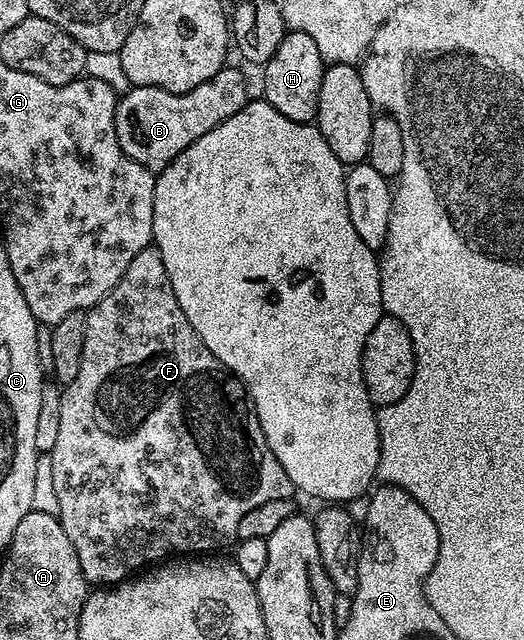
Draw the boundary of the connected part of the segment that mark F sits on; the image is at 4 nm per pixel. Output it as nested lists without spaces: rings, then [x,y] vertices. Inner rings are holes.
[[[151,247],[140,251],[140,255],[136,255],[132,259],[132,263],[128,263],[128,271],[124,271],[120,283],[116,283],[116,287],[112,287],[112,291],[108,291],[108,295],[104,295],[104,299],[100,299],[100,303],[96,303],[90,309],[85,310],[85,314],[84,355],[80,355],[80,371],[77,373],[76,379],[72,379],[72,383],[61,390],[60,431],[57,432],[56,445],[52,447],[48,456],[52,463],[52,484],[56,490],[56,503],[58,504],[57,519],[64,527],[64,532],[67,533],[68,539],[72,539],[72,547],[76,547],[76,555],[80,559],[80,567],[84,571],[84,579],[91,586],[109,587],[111,585],[117,585],[119,581],[125,581],[127,577],[137,574],[139,571],[145,570],[155,563],[165,562],[175,555],[209,554],[206,553],[209,549],[218,549],[225,541],[231,540],[230,542],[233,542],[237,538],[240,519],[244,519],[244,514],[247,511],[252,511],[252,507],[260,507],[260,503],[269,503],[272,499],[293,498],[295,496],[296,490],[292,479],[288,479],[284,467],[280,467],[276,455],[272,455],[272,451],[264,439],[264,431],[260,427],[260,419],[254,414],[254,406],[247,394],[246,386],[243,385],[240,378],[235,377],[229,369],[222,366],[216,359],[216,355],[212,355],[212,351],[208,351],[208,347],[204,347],[200,335],[196,335],[192,323],[188,323],[188,315],[184,315],[180,303],[176,303],[176,295],[172,291],[172,283],[168,279],[168,271],[164,271],[164,259],[160,259],[157,249]]]

